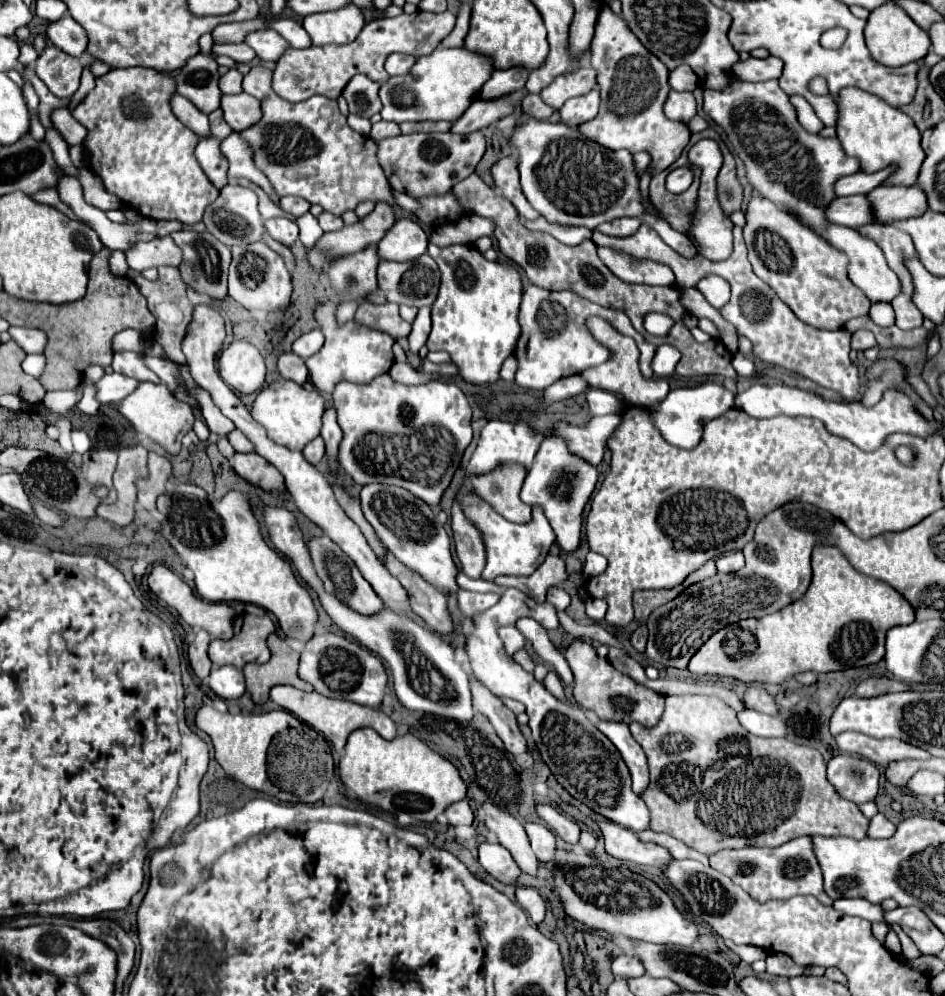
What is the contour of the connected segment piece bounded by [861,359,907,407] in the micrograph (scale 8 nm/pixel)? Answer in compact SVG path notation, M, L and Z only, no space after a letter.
M891 359L887 361L875 361L875 365L869 369L867 373L867 393L863 397L863 405L873 407L875 403L881 401L883 393L887 389L897 389L897 387L905 387L905 375L903 375L903 367Z

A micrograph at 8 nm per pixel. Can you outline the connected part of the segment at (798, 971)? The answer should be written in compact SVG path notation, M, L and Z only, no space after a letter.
M773 953L765 961L767 961L767 973L771 973L771 975L781 975L781 977L789 977L789 979L799 977L799 975L809 975L809 969L799 967L799 965L795 967L791 957L787 957L783 953Z

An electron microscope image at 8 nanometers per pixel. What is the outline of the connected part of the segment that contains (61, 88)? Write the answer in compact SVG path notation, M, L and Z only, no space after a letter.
M45 47L35 63L37 77L49 87L51 93L59 99L69 99L77 87L81 77L81 63L79 59L63 53L57 47Z

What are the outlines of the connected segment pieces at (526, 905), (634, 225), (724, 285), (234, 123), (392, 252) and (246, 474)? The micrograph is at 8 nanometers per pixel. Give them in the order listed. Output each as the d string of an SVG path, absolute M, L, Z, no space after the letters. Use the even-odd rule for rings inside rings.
M517 887L515 891L517 903L529 913L533 923L541 923L545 919L545 901L533 887Z
M621 217L621 219L615 219L615 221L603 223L597 229L601 233L607 233L607 235L627 237L627 235L633 235L639 229L639 225L641 225L641 219L639 217Z
M707 275L703 277L699 283L697 283L697 289L705 295L705 299L715 307L715 309L721 309L729 297L731 297L731 291L729 291L729 283L719 277L719 275Z
M247 93L223 95L221 97L221 109L225 113L225 121L237 133L249 129L251 125L257 125L261 115L263 115L259 101Z
M409 217L397 219L377 245L377 255L387 261L411 261L427 251L427 235L421 225Z
M235 453L233 469L239 477L243 477L245 481L261 489L269 489L269 491L285 489L283 477L279 475L279 471L273 465L269 465L263 457L259 457L257 453Z

